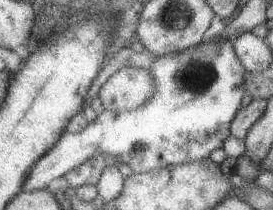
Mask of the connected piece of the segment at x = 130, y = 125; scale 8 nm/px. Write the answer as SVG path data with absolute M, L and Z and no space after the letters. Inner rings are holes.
M218 35L191 50L160 56L149 69L156 77L157 93L143 107L133 111L104 110L81 133L65 131L60 140L33 165L22 191L49 189L55 179L64 177L68 171L83 165L88 159L99 154L114 155L138 174L163 169L170 165L202 160L208 158L218 147L222 148L224 141L232 135L233 120L241 111L243 99L248 93L245 87L248 69L238 57L233 39L225 40L222 35Z

